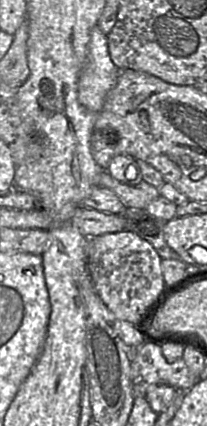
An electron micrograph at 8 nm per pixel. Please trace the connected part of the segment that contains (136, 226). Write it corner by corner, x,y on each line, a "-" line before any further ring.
126,208
119,215
125,222
125,229
149,242
162,259
180,260
179,255
165,241
165,221
154,217
145,209

